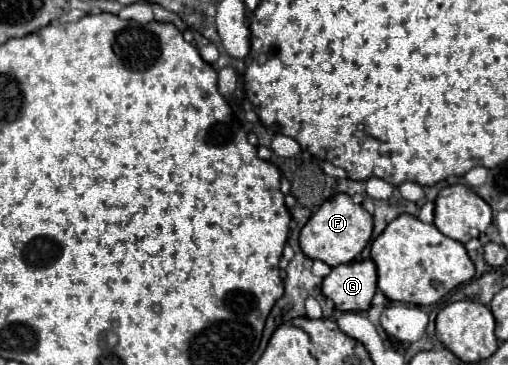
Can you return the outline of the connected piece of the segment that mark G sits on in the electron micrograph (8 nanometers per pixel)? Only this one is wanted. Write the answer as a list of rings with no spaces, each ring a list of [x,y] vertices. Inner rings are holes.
[[[371,259],[351,261],[345,265],[337,265],[331,273],[323,279],[323,295],[329,297],[339,311],[367,311],[371,307],[373,295],[377,291],[377,269]]]

